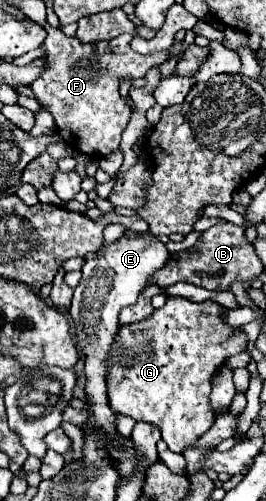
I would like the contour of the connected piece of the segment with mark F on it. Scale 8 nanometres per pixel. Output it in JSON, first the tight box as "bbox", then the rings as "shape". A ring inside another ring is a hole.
{"bbox":[32,24,170,158],"shape":[[[50,24],[44,28],[48,32],[44,40],[48,70],[32,84],[32,90],[54,116],[58,134],[64,136],[68,146],[78,144],[78,152],[102,158],[120,146],[120,136],[130,122],[130,106],[118,92],[120,78],[142,78],[152,66],[164,64],[170,58],[170,50],[144,56],[130,50],[132,34],[86,44],[78,38],[68,38],[60,28]]]}

